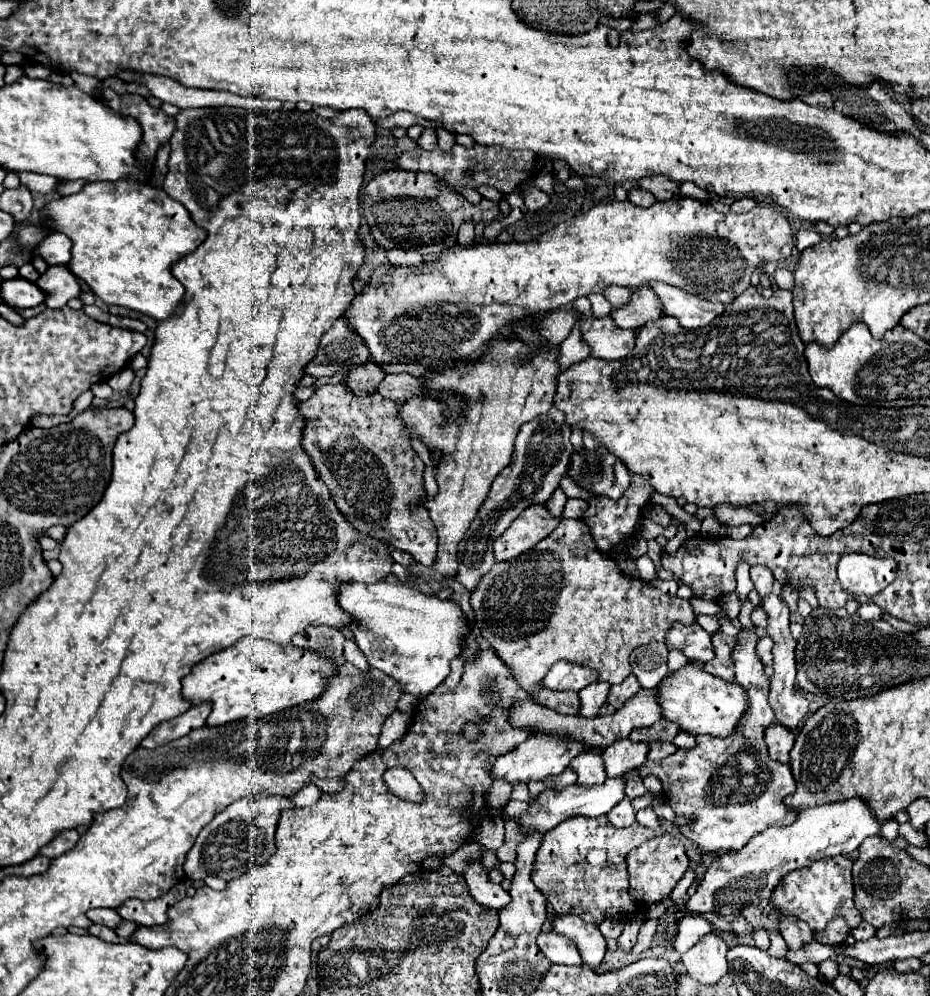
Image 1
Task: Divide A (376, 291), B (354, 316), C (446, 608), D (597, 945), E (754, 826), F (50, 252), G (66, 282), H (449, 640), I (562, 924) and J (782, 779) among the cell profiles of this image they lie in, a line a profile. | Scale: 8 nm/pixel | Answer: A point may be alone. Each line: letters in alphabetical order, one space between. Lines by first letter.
A B
C H
D I
E J
F
G

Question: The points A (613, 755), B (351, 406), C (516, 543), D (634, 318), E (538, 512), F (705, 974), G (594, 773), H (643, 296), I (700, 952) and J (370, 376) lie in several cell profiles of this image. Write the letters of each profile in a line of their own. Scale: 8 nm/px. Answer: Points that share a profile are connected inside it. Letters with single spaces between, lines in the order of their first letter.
A
B
C E
D H
F I
G
J

